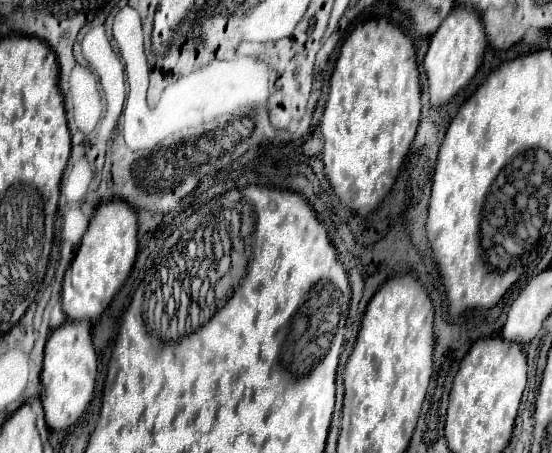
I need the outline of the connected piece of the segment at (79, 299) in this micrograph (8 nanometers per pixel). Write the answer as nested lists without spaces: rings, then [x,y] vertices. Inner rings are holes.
[[[124,200],[106,202],[96,210],[62,284],[62,310],[70,320],[96,320],[110,306],[134,266],[136,230],[136,212]]]

